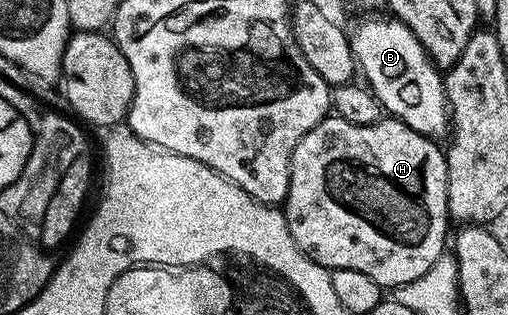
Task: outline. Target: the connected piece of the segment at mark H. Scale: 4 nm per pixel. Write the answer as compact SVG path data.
M337 117L321 119L296 145L292 153L292 165L290 166L290 180L288 181L288 193L284 204L284 214L288 221L288 229L292 233L292 241L312 261L316 261L321 267L330 271L336 269L356 269L359 273L365 273L372 277L372 281L379 283L383 289L393 289L416 281L447 250L448 235L446 239L446 223L451 222L450 210L448 209L448 165L446 164L445 150L437 147L435 140L428 135L416 133L408 125L404 125L399 119L384 117L378 123L372 125L352 125L348 121Z

